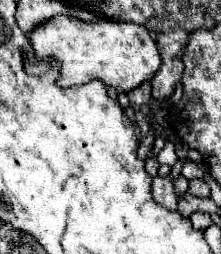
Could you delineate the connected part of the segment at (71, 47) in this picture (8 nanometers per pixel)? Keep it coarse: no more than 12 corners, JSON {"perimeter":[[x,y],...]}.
{"perimeter":[[54,16],[30,34],[44,76],[128,92],[160,68],[140,24]]}

